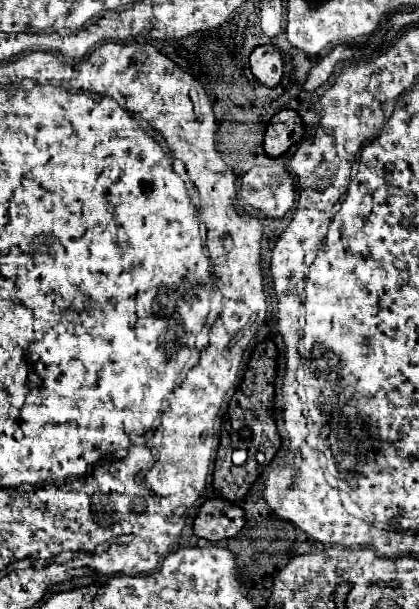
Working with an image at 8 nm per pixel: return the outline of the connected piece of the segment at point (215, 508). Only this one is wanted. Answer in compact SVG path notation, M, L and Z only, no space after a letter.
M216 496L206 500L194 520L194 534L206 540L224 540L236 536L244 526L244 510Z

